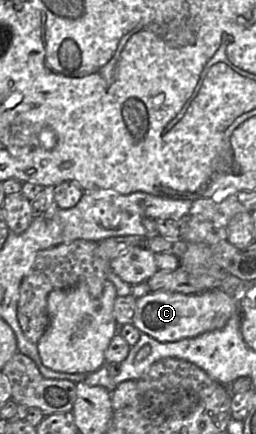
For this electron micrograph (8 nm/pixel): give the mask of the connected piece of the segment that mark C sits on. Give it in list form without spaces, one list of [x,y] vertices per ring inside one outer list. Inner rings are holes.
[[[218,288],[197,294],[156,291],[136,299],[132,325],[159,342],[174,342],[223,328],[238,307],[237,298]]]

